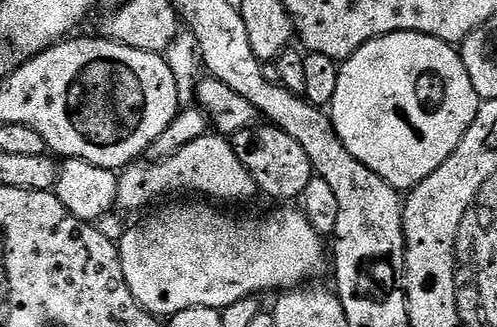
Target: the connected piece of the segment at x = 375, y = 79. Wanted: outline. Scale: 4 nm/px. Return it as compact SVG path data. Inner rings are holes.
M398 31L369 41L357 53L342 60L337 77L337 93L329 114L336 133L341 137L345 149L361 161L377 177L400 193L410 192L429 173L441 169L445 161L457 149L461 137L473 125L480 105L477 89L469 81L469 73L463 64L463 56L452 44L437 37L429 37L412 31Z

